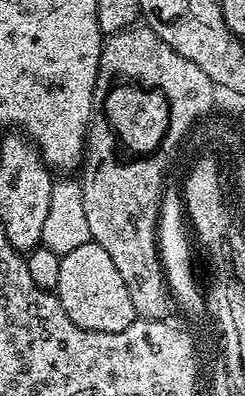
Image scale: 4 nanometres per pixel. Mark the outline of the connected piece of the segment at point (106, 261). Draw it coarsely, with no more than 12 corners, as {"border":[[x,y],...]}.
{"border":[[92,241],[61,256],[55,294],[88,331],[138,318],[115,261]]}

